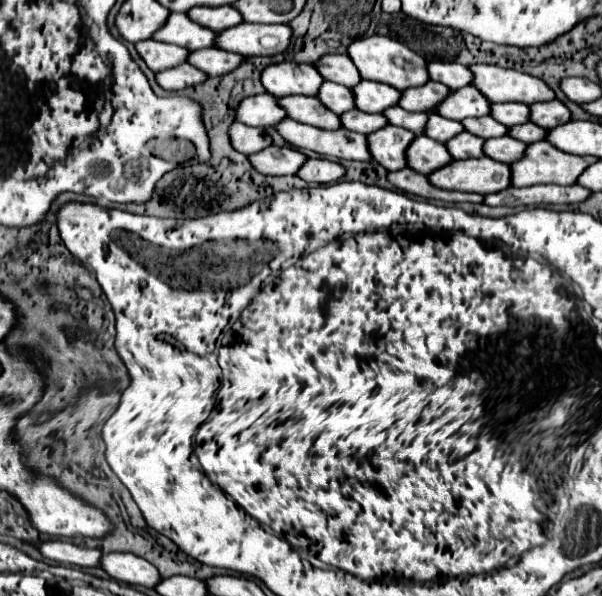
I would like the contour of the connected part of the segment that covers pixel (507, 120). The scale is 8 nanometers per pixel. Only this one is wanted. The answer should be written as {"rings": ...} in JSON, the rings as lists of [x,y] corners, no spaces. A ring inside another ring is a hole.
{"rings":[[[494,103],[492,117],[506,127],[524,125],[530,121],[530,107],[526,103]]]}

